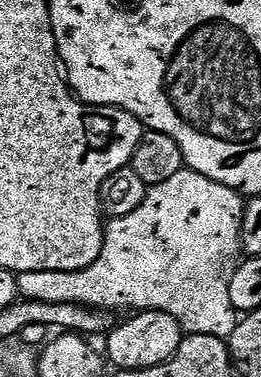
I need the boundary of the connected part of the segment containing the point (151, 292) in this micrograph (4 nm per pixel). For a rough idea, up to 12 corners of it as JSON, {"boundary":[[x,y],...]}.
{"boundary":[[188,168],[22,299],[162,310],[228,340],[245,202]]}

